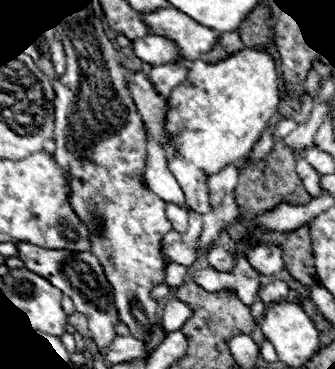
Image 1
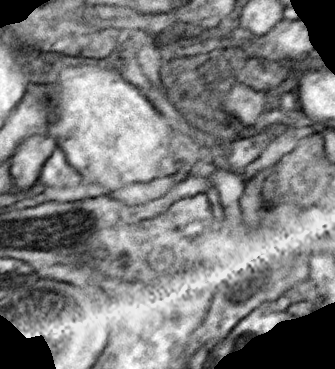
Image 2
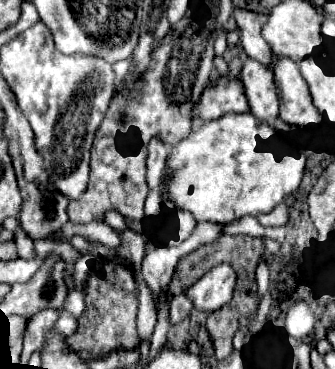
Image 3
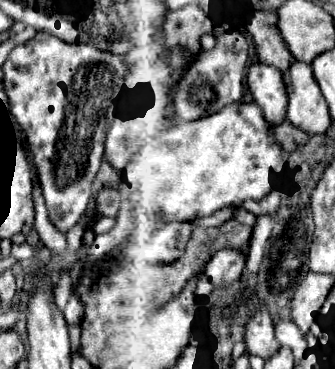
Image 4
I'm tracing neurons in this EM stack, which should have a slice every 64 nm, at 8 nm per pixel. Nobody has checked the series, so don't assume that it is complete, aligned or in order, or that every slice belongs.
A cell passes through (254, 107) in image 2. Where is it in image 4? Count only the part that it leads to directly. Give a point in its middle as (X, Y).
(226, 269)

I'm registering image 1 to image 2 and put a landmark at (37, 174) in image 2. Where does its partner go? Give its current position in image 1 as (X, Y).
(153, 61)

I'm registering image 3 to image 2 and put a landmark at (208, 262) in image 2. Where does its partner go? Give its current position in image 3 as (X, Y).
(83, 191)

